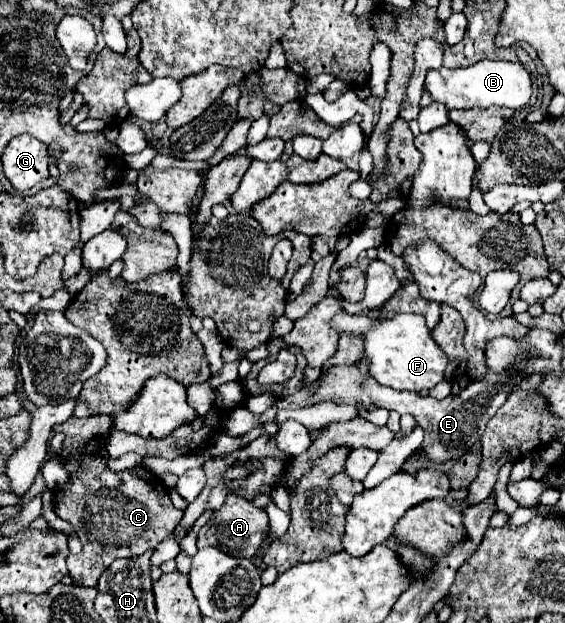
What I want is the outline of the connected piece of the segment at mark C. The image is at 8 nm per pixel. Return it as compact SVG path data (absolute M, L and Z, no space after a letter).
M100 455L98 459L86 459L86 463L90 463L86 471L72 475L72 483L56 491L56 515L72 523L82 541L82 553L68 557L74 583L96 587L98 577L114 559L142 555L170 537L184 511L172 505L168 487L146 467L112 471L106 457Z

